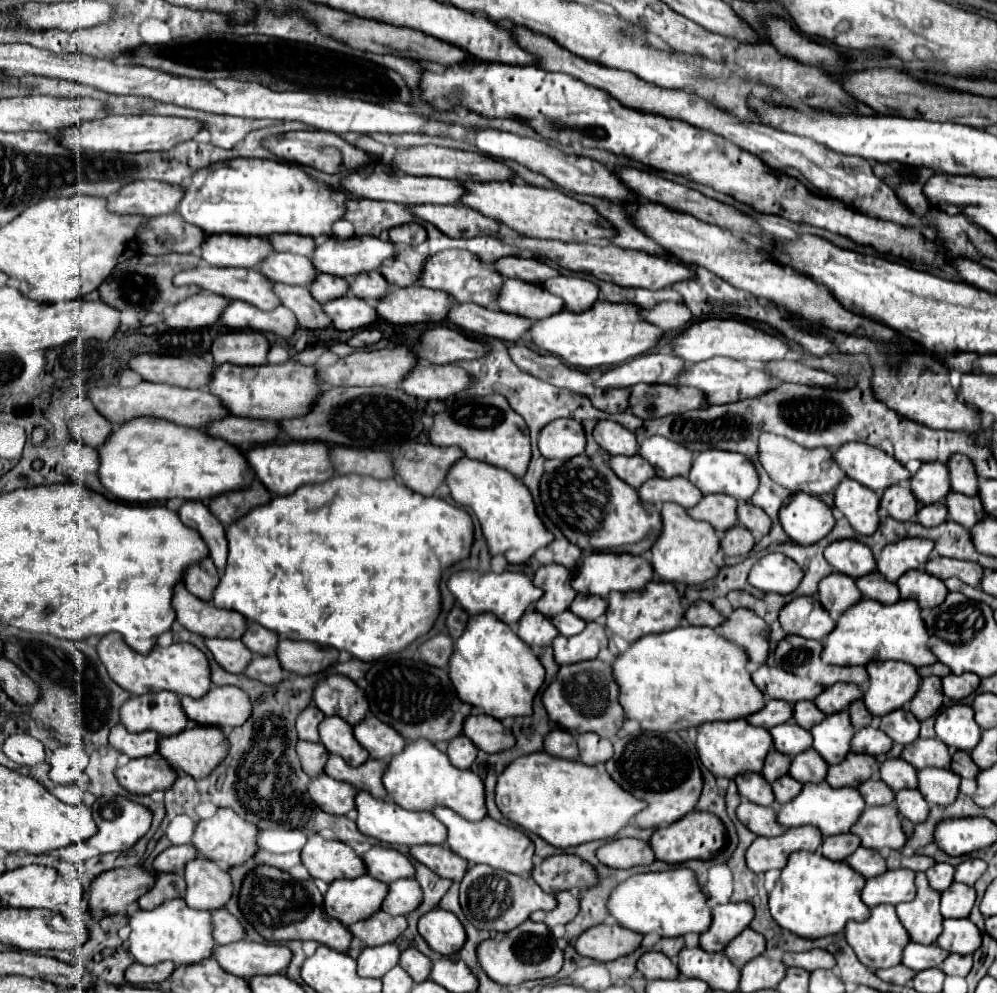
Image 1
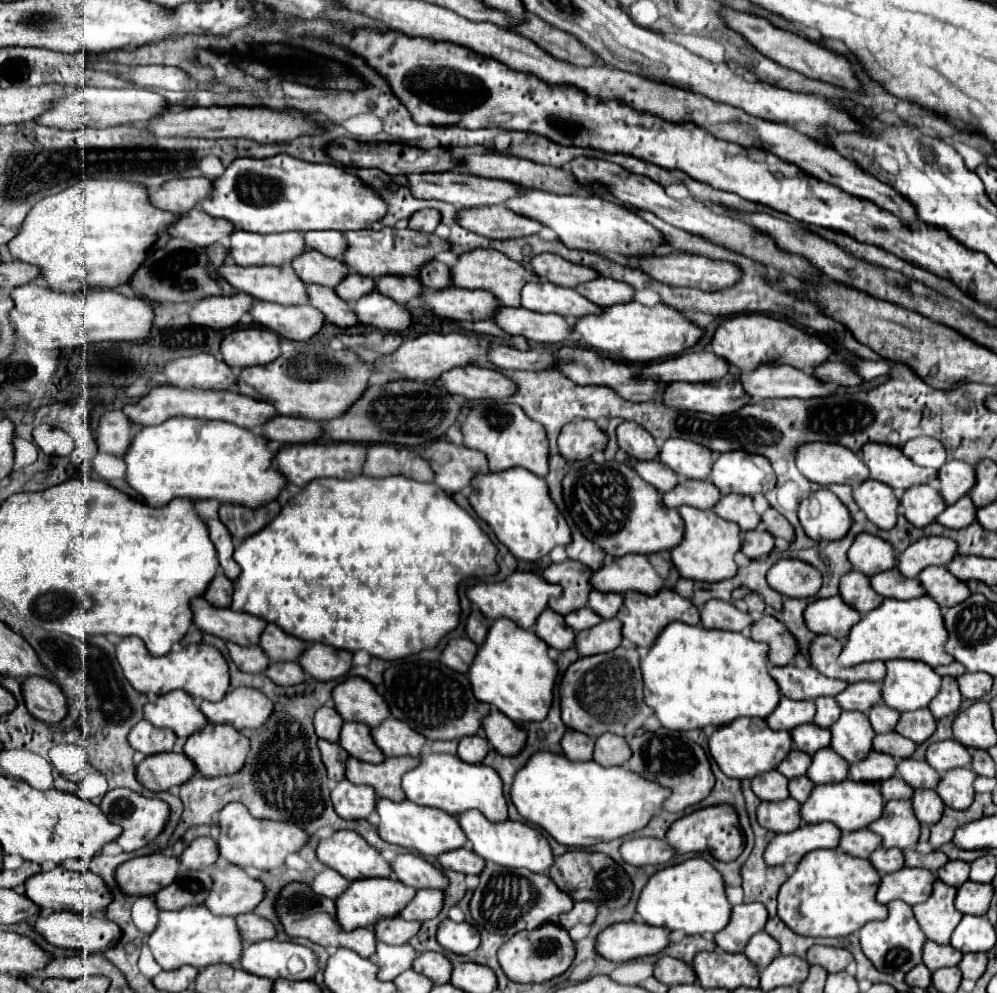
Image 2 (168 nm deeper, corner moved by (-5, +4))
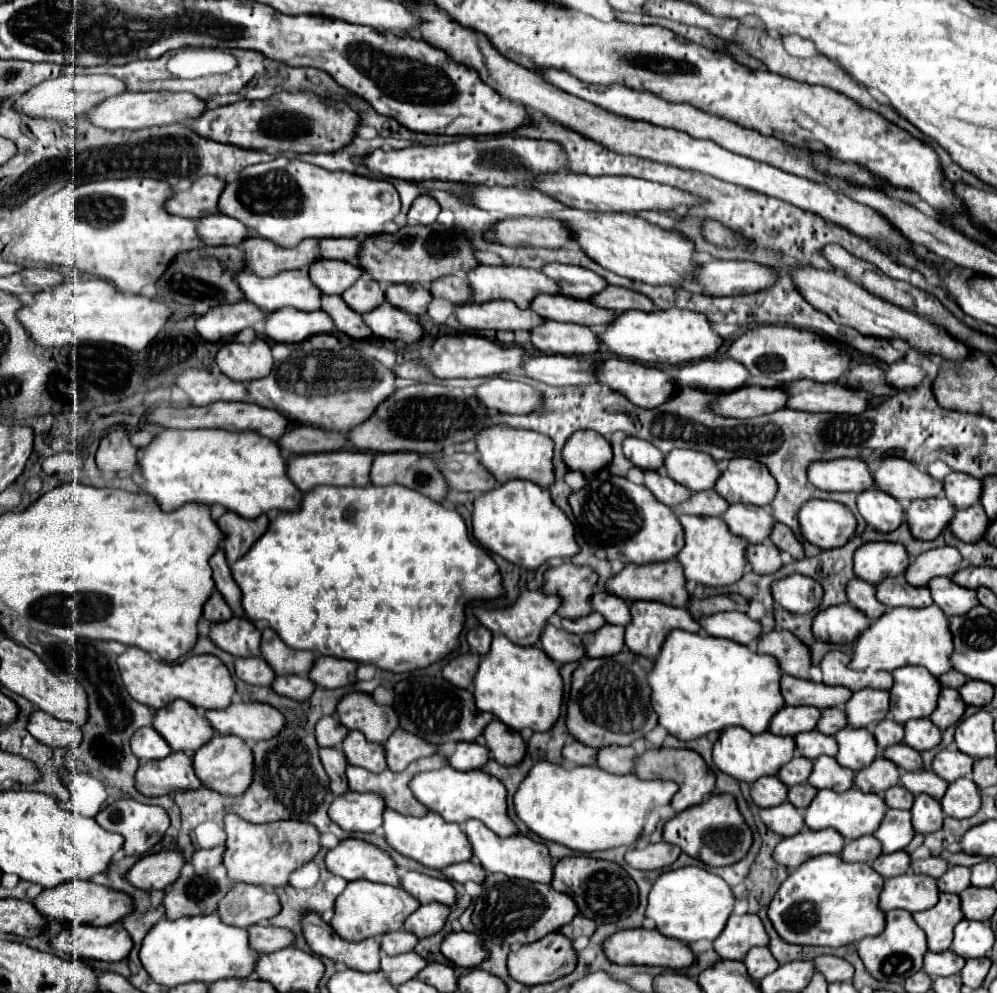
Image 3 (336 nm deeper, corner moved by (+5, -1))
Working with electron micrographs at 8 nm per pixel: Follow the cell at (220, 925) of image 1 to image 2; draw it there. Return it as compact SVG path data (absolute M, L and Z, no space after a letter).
M251 912L235 916L235 922L239 926L239 936L243 942L259 942L259 940L271 940L275 938L275 926L269 920L263 920Z

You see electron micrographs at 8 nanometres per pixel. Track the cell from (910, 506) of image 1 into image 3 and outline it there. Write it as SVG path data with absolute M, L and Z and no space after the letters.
M947 497L917 499L911 501L907 507L907 523L911 525L913 537L931 541L949 527L955 511L957 509L949 503Z

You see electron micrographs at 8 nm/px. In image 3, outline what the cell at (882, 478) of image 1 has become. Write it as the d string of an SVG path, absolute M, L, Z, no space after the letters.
M887 457L879 469L873 471L879 489L899 501L915 501L939 497L943 493L943 481L933 479L929 473L919 471L917 465L901 457Z

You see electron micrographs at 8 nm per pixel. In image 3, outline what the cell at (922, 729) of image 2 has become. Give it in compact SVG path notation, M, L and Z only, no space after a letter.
M913 719L905 723L905 743L917 751L929 751L941 743L941 729L929 719Z

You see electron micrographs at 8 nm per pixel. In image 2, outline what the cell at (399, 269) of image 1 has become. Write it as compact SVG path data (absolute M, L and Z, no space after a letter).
M437 260L427 262L427 266L423 266L423 270L419 270L419 276L417 278L429 290L439 290L439 288L445 288L445 286L451 284L449 266L441 264Z

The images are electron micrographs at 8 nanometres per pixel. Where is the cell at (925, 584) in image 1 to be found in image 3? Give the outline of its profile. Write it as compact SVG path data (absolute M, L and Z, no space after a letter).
M949 577L931 579L929 589L931 589L933 601L941 607L941 611L947 617L965 615L965 611L971 611L975 605L979 605L975 591L953 583Z

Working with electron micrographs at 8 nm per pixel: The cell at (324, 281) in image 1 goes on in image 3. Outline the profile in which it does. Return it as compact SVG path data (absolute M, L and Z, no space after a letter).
M363 275L341 297L353 311L365 313L365 311L373 311L373 307L379 307L381 303L385 303L383 293L385 291L381 289L381 285L375 279L369 279L367 275Z

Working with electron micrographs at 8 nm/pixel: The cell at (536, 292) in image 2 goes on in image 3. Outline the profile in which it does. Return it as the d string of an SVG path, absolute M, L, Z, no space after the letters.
M537 295L531 303L531 309L545 319L565 321L565 323L579 323L593 329L605 327L609 319L613 319L615 311L597 307L589 301L581 301L569 295Z

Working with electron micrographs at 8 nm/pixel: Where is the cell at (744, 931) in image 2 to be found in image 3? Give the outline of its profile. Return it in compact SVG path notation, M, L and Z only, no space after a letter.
M731 915L721 935L713 941L715 951L723 959L743 961L749 949L767 947L769 935L763 929L763 923L757 915Z

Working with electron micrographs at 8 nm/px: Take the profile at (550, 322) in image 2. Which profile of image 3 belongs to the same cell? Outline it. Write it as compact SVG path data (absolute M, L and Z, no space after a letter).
M547 321L529 333L533 345L543 353L557 355L591 355L601 351L597 333L591 327L575 323Z

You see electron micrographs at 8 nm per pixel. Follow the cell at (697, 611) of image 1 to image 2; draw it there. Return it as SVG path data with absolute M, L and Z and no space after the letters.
M709 600L701 608L701 624L705 628L719 628L731 632L747 632L753 624L753 618L747 612L737 610L731 602Z

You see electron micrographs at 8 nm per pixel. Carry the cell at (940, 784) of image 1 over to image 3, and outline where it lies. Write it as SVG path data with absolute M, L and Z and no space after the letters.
M957 779L949 785L945 797L941 799L941 807L949 817L969 819L981 809L981 791L971 779Z

